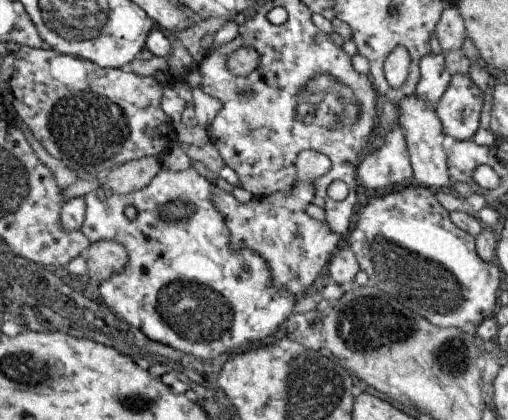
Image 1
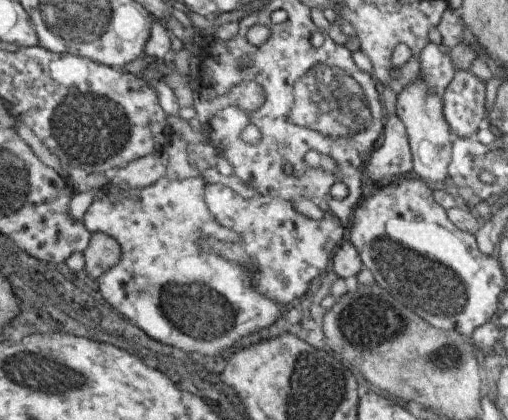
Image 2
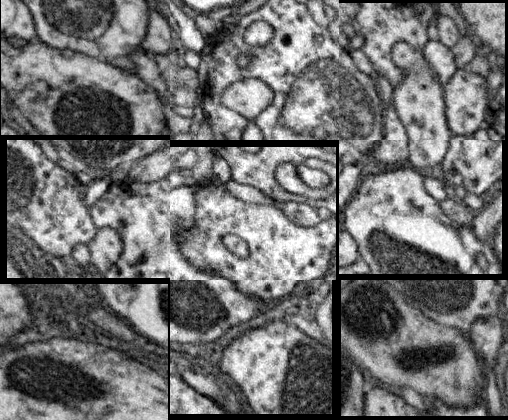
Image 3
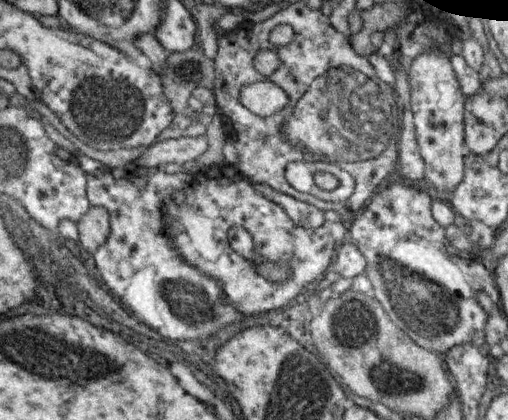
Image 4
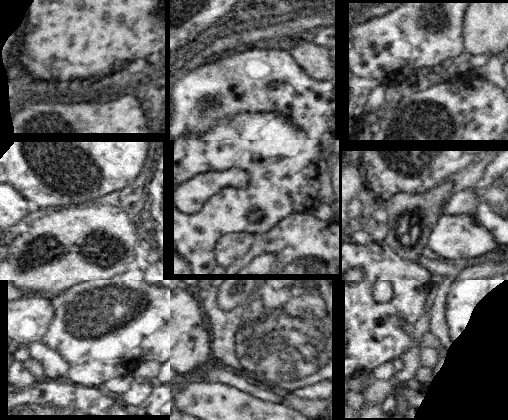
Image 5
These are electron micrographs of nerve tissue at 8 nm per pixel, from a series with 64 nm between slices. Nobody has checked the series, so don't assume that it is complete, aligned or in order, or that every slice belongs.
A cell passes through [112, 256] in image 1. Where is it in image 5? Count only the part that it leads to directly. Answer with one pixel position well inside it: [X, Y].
[314, 61]

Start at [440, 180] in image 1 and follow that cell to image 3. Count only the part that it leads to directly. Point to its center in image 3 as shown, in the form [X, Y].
[419, 101]

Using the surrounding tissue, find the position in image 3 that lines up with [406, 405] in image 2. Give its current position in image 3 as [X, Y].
[408, 400]

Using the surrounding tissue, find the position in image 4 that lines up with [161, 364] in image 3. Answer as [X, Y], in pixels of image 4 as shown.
[146, 348]

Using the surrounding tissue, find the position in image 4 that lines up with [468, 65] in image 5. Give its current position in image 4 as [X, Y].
[27, 99]

